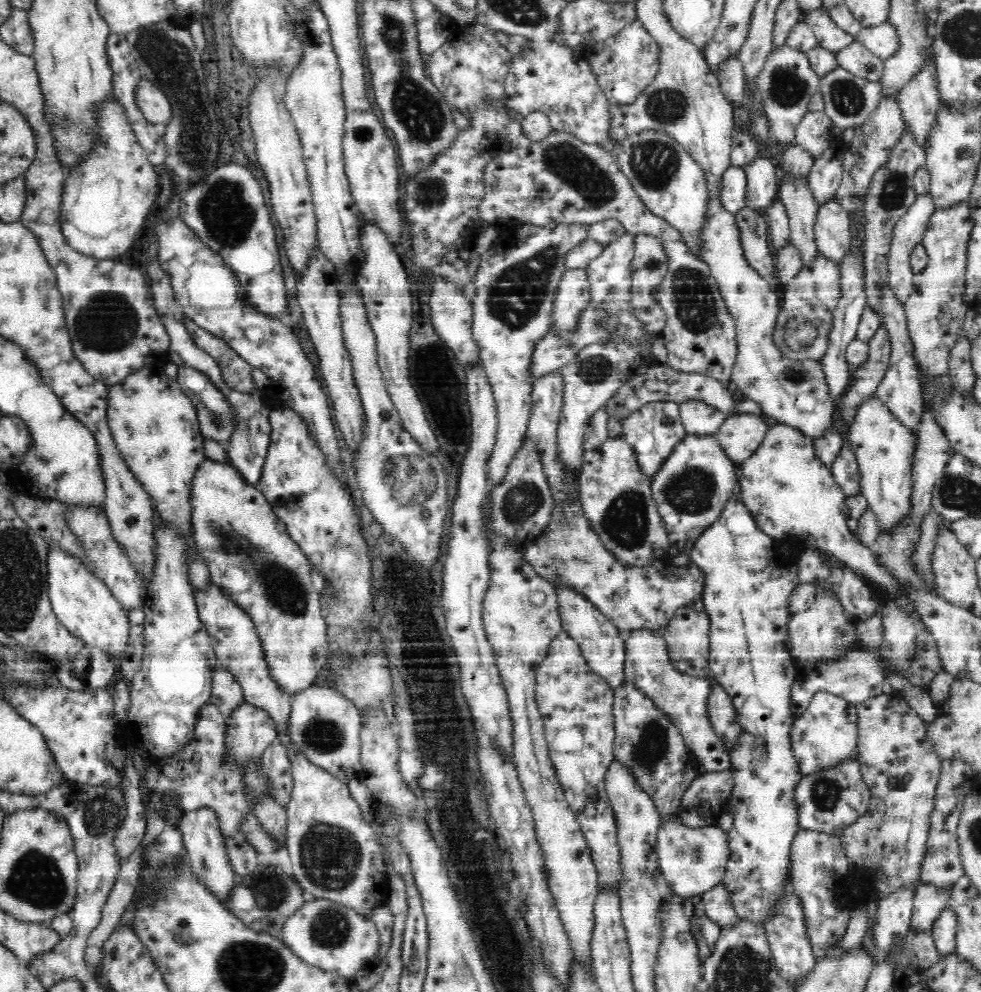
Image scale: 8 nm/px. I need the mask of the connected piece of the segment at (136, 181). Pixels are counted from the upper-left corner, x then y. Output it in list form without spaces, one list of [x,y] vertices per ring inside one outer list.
[[[114,98],[101,112],[99,136],[112,146],[97,151],[66,180],[61,206],[61,227],[76,252],[98,260],[118,258],[127,252],[141,230],[159,192],[154,166],[136,142],[124,111]]]

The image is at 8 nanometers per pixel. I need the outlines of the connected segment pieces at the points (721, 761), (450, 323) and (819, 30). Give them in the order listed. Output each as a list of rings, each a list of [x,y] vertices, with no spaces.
[[[661,630],[633,632],[625,643],[627,682],[636,691],[640,691],[646,699],[650,699],[656,708],[676,725],[702,774],[730,770],[733,763],[731,755],[726,752],[724,745],[712,731],[708,715],[706,715],[706,700],[710,694],[706,679],[682,674],[672,666]]]
[[[436,278],[429,300],[432,322],[437,334],[456,353],[465,368],[479,356],[471,333],[471,303],[471,298],[460,289]]]
[[[823,6],[802,11],[802,21],[815,35],[818,44],[832,52],[836,53],[856,40],[832,21]]]

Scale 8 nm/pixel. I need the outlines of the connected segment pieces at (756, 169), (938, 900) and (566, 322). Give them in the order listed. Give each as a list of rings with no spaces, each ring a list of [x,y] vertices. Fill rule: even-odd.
[[[756,158],[744,171],[748,176],[748,207],[764,210],[777,200],[778,167],[771,159]]]
[[[921,883],[916,891],[911,925],[914,929],[930,931],[940,914],[950,908],[949,902],[954,898],[954,889],[932,883]]]
[[[572,268],[560,281],[553,312],[553,324],[562,330],[572,330],[578,314],[591,300],[589,276],[586,268]]]

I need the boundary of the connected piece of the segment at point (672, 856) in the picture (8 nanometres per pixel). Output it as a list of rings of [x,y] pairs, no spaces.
[[[679,821],[661,825],[658,831],[657,854],[662,875],[679,899],[702,896],[721,884],[730,857],[727,833],[719,826],[688,829]]]

